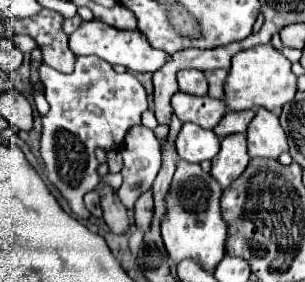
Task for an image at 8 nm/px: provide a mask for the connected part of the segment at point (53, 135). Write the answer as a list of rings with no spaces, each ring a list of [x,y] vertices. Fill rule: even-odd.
[[[93,55],[77,57],[74,71],[69,75],[47,67],[43,61],[38,72],[45,87],[45,99],[51,107],[49,113],[41,117],[43,133],[39,149],[47,177],[69,201],[71,211],[81,219],[89,219],[91,213],[83,205],[83,195],[93,191],[101,181],[95,149],[119,149],[125,133],[141,123],[141,113],[147,109],[145,89],[133,73],[117,73],[107,61]]]

